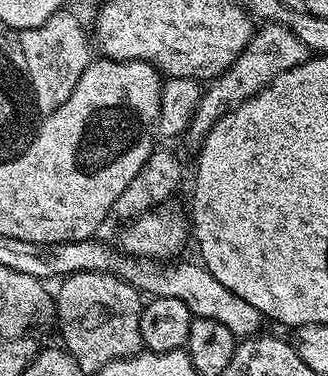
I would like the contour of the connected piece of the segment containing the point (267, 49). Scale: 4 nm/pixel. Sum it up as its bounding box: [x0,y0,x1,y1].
[184,24,311,143]

